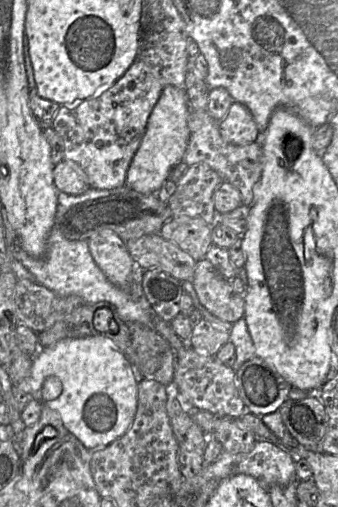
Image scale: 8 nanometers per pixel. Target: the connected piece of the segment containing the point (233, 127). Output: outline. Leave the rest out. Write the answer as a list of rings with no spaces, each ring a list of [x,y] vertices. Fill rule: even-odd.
[[[233,101],[225,117],[219,122],[220,134],[229,144],[242,146],[260,141],[260,132],[249,109]]]

